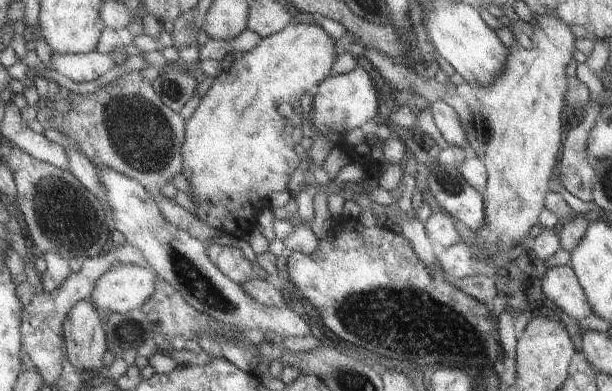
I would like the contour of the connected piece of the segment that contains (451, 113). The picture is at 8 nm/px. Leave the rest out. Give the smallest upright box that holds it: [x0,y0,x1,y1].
[430,100,476,158]

